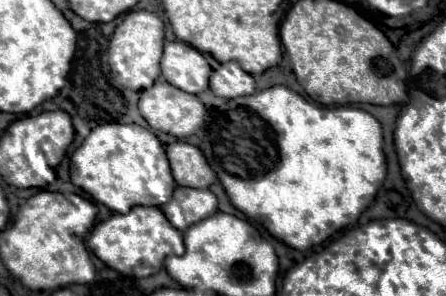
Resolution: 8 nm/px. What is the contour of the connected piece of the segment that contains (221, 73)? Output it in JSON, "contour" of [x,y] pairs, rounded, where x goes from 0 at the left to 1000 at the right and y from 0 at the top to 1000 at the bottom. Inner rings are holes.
{"contour":[[[534,209],[493,216],[471,257],[471,304],[498,331],[534,331],[574,311],[570,264],[538,230]]]}

